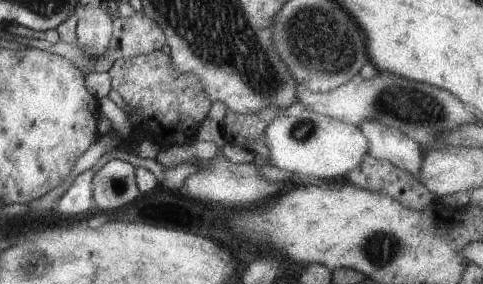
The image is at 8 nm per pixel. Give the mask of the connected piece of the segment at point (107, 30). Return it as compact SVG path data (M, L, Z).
M92 4L84 7L82 16L76 27L77 44L86 48L86 54L92 56L93 61L102 57L108 48L115 15L109 10L95 8Z

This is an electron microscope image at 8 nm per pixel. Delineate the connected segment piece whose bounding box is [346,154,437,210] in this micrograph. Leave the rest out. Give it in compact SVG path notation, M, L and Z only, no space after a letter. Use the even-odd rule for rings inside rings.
M370 154L365 157L363 166L347 175L346 180L358 188L367 188L384 196L391 196L404 204L404 208L412 210L420 210L437 200L412 174L394 166L390 160L380 160Z

